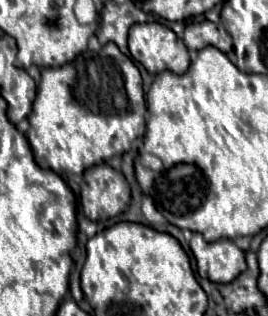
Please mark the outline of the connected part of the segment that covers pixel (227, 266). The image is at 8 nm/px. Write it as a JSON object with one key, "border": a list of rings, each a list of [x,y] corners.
{"border":[[[193,233],[189,247],[197,261],[197,273],[213,283],[231,283],[245,269],[245,253],[229,239],[207,243],[199,233]]]}

